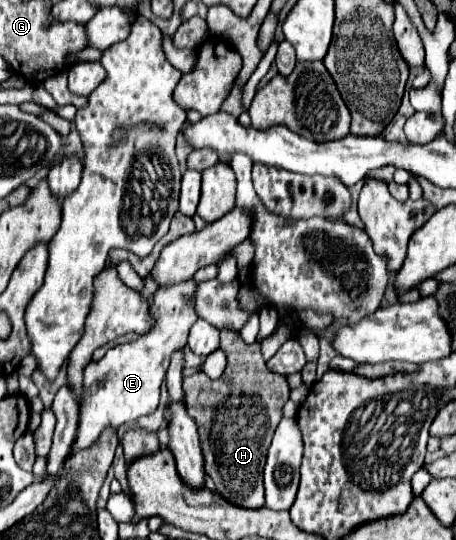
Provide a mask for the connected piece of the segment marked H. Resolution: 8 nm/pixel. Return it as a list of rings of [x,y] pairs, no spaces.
[[[220,333],[220,337],[228,337],[228,367],[216,381],[198,375],[184,379],[186,411],[198,425],[206,473],[212,477],[216,491],[236,507],[260,509],[264,507],[262,471],[266,453],[282,419],[282,407],[288,401],[290,389],[286,377],[266,367],[258,343],[246,345],[234,333]]]

